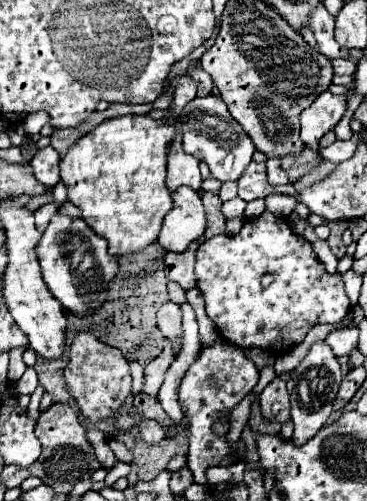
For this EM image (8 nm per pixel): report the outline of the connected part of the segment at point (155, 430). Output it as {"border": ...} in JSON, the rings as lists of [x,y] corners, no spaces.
{"border":[[[143,418],[137,428],[139,428],[139,438],[141,438],[143,442],[147,442],[147,444],[157,444],[157,442],[161,442],[161,440],[165,438],[163,428],[161,428],[155,420]]]}

